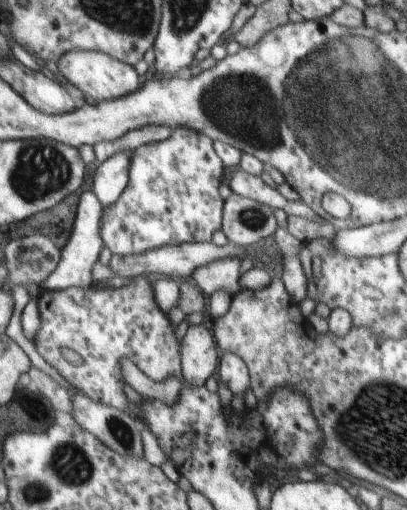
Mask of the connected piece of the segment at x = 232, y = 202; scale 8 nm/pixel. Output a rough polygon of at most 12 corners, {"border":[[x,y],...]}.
{"border":[[233,193],[221,231],[248,247],[274,235],[272,208]]}

